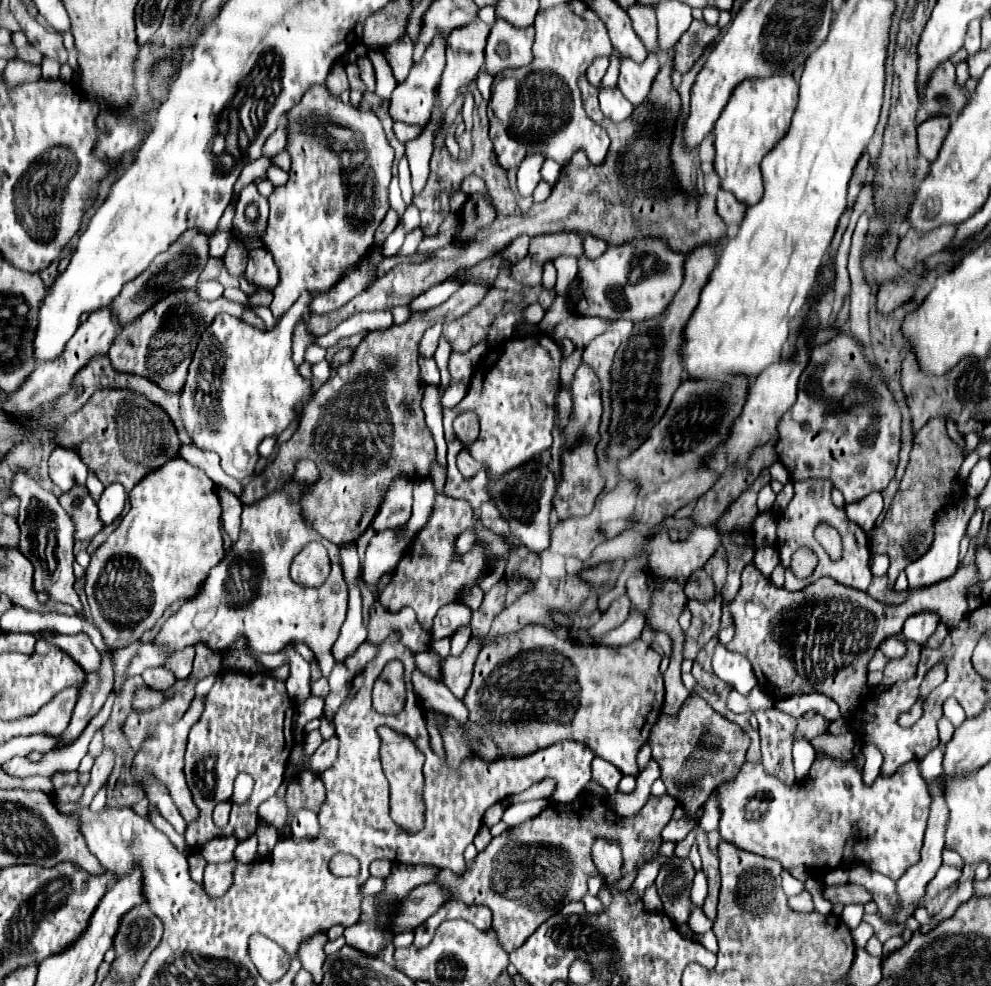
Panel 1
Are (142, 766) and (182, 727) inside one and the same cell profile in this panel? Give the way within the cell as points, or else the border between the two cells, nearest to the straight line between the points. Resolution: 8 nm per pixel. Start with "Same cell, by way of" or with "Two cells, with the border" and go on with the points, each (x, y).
Same cell, by way of (172, 761)

